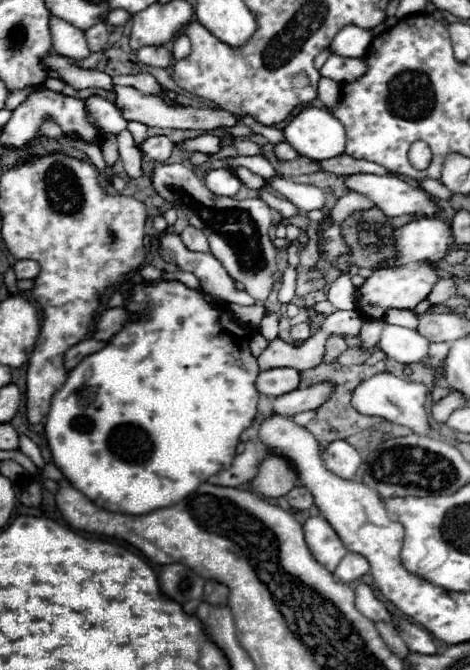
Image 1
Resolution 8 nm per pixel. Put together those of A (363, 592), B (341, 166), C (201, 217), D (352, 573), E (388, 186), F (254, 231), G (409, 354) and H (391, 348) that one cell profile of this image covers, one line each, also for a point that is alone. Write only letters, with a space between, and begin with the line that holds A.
A
B
C F
D
E
G H

